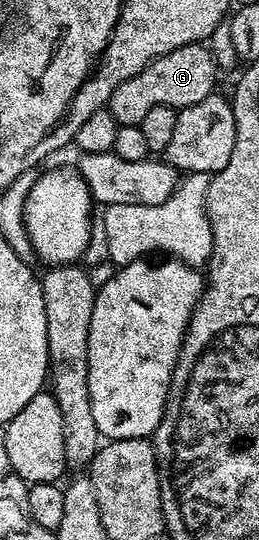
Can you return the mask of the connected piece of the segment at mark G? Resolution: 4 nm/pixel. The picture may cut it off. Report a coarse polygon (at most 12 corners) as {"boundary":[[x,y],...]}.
{"boundary":[[207,44],[155,57],[118,83],[106,108],[139,125],[153,107],[177,111],[217,88]]}

